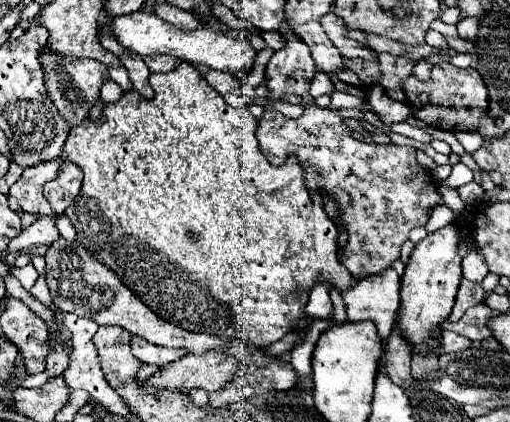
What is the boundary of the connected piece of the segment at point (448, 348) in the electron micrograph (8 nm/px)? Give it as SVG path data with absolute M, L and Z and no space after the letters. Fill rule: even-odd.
M442 331L442 353L454 353L454 351L460 351L460 349L466 349L470 347L472 341L452 333L452 331Z

